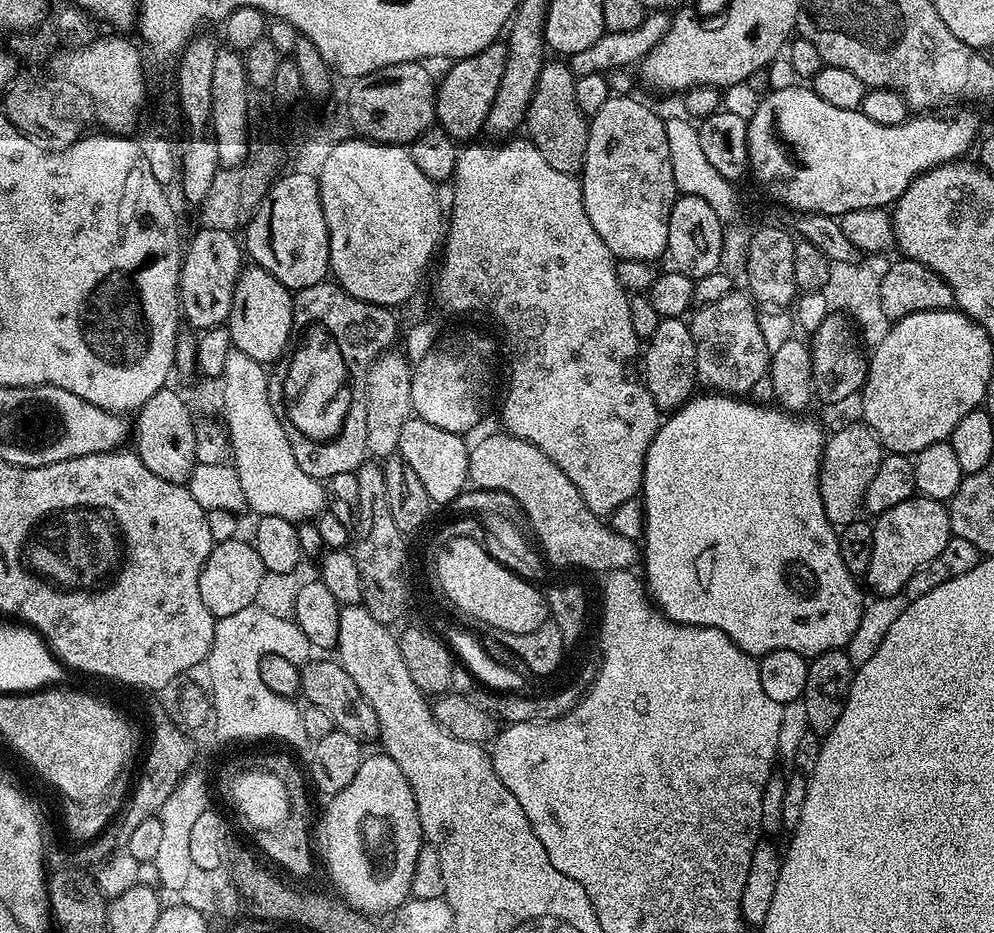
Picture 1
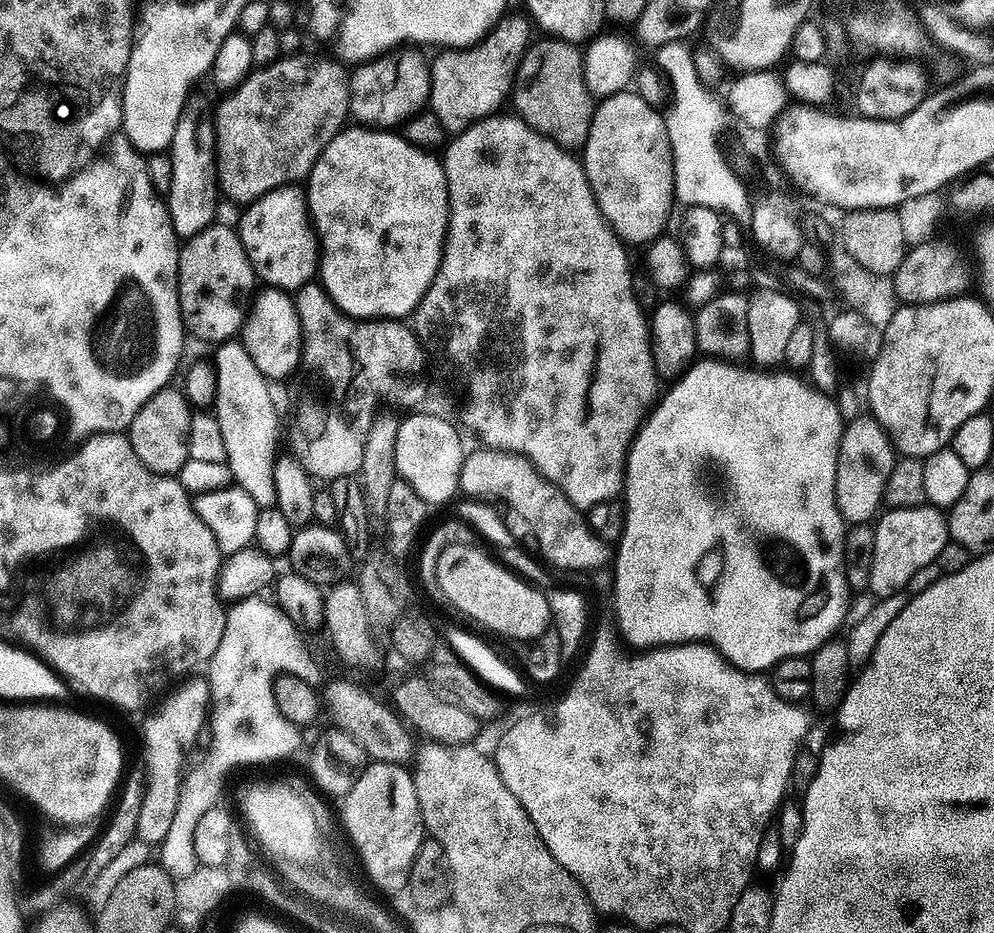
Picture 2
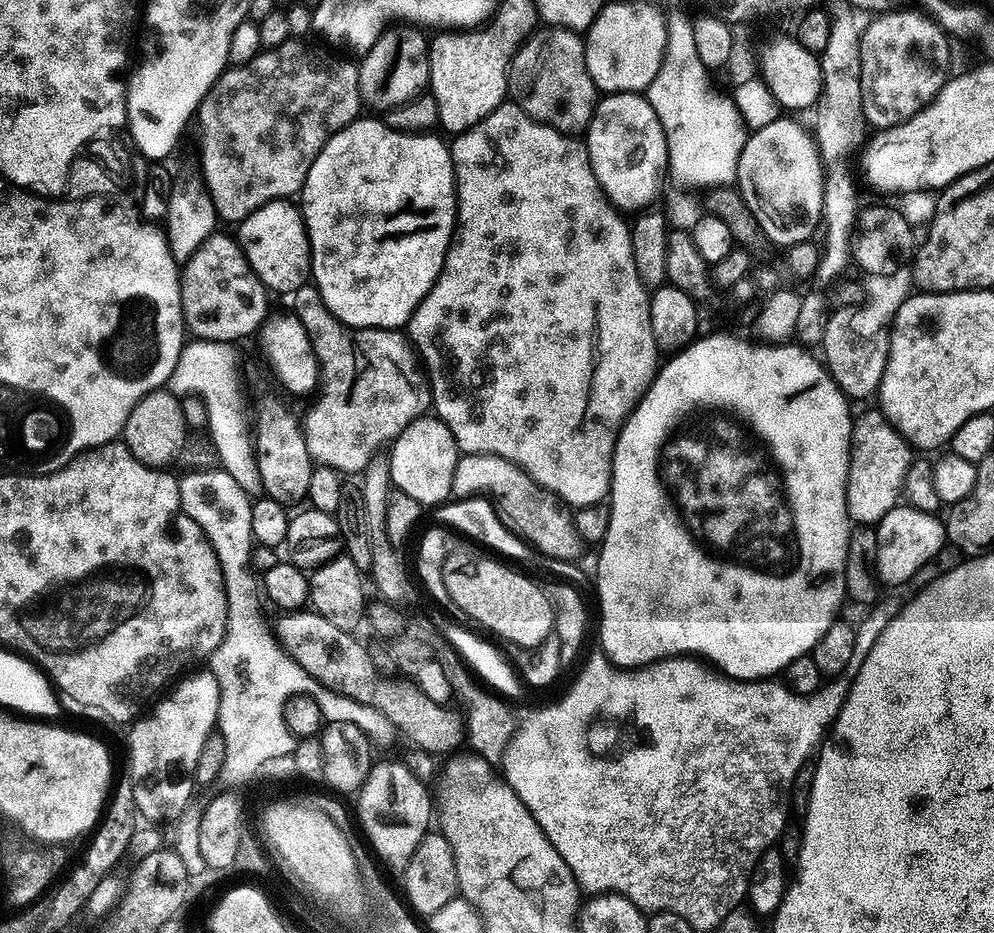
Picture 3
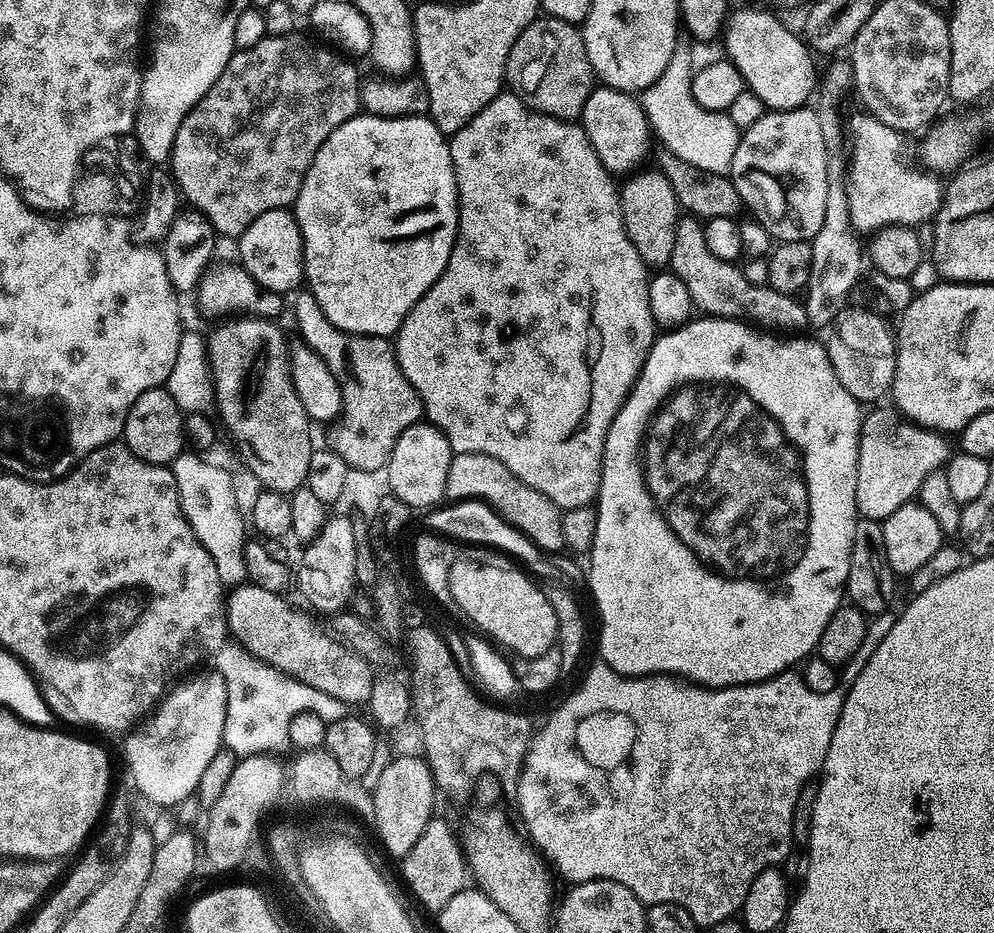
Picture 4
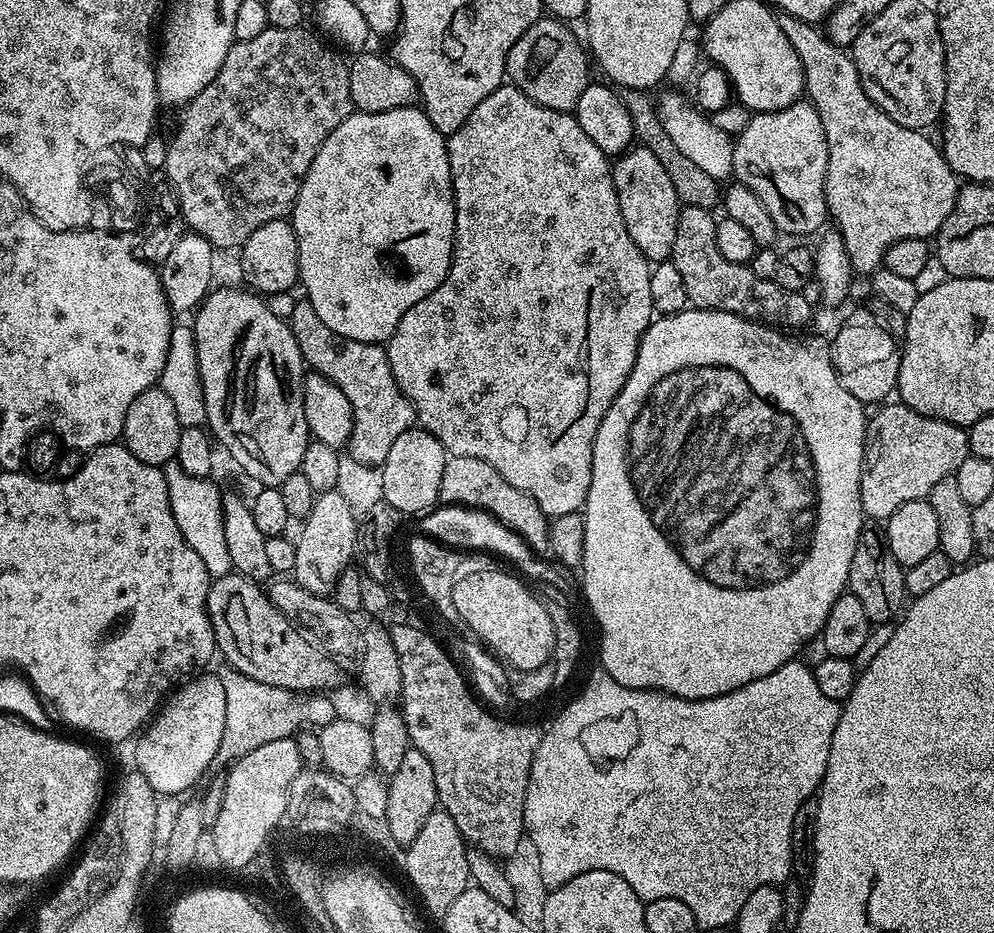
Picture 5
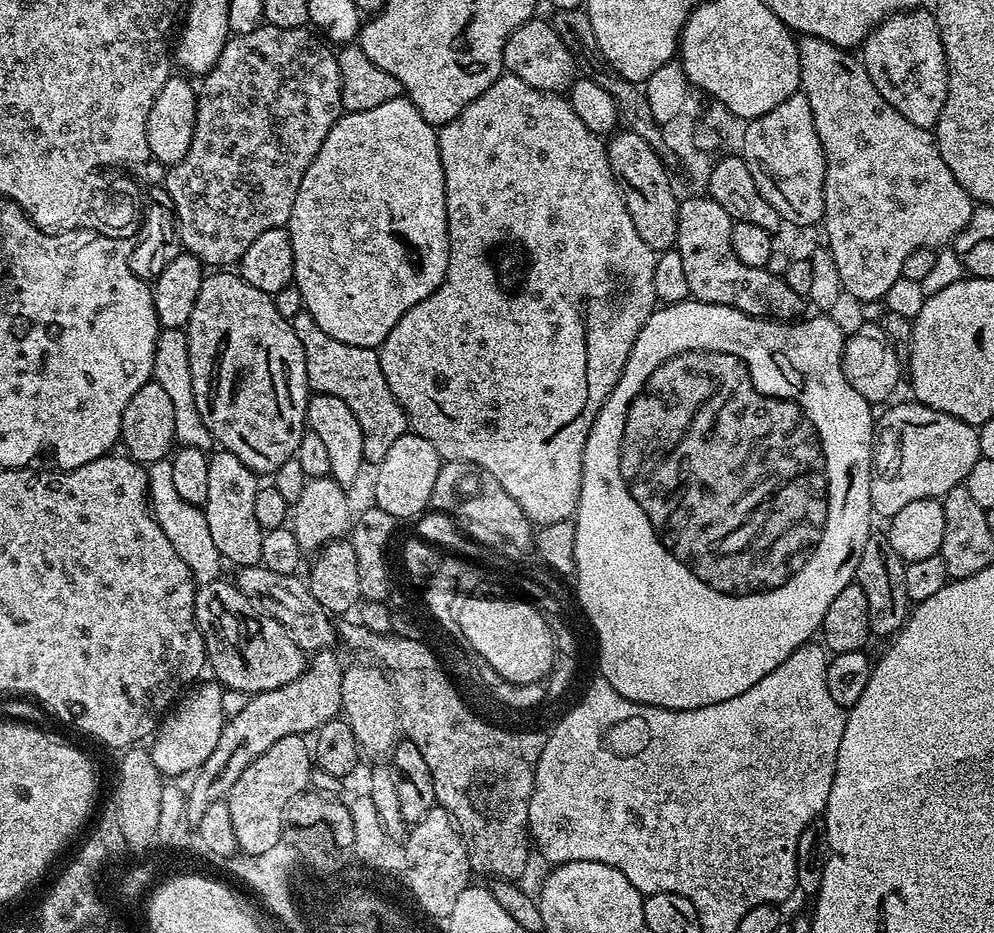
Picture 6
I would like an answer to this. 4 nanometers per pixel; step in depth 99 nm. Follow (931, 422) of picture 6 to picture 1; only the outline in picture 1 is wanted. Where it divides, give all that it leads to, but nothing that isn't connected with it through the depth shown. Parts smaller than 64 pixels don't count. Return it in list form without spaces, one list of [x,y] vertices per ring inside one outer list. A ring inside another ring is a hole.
[[[863,422],[837,427],[832,436],[824,441],[824,455],[820,457],[820,493],[822,494],[822,510],[833,526],[843,526],[861,519],[864,506],[866,486],[870,486],[870,478],[878,471],[882,459],[880,440]]]

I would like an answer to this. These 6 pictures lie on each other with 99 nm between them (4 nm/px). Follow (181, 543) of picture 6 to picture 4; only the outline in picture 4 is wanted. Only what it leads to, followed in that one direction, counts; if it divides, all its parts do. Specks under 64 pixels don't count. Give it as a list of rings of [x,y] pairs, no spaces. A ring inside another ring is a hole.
[[[185,450],[170,465],[178,486],[182,514],[190,522],[198,542],[202,542],[210,558],[214,558],[214,567],[218,569],[218,578],[221,582],[225,586],[239,586],[248,580],[244,561],[246,516],[245,513],[244,516],[240,513],[240,504],[236,501],[236,488],[232,485],[231,474],[203,458],[203,455],[195,451]]]

